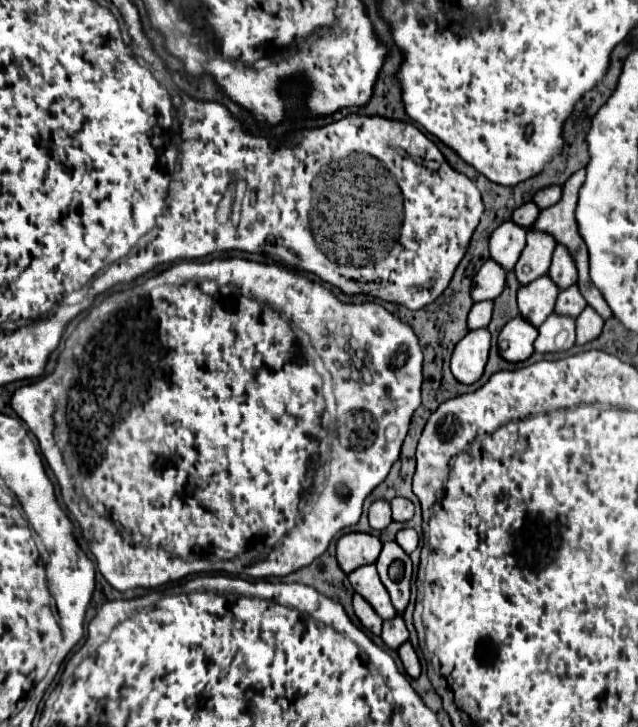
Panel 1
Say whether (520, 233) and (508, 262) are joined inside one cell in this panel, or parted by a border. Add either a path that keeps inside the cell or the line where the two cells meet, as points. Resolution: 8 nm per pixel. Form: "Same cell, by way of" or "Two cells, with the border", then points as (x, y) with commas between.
Same cell, by way of (513, 248)

